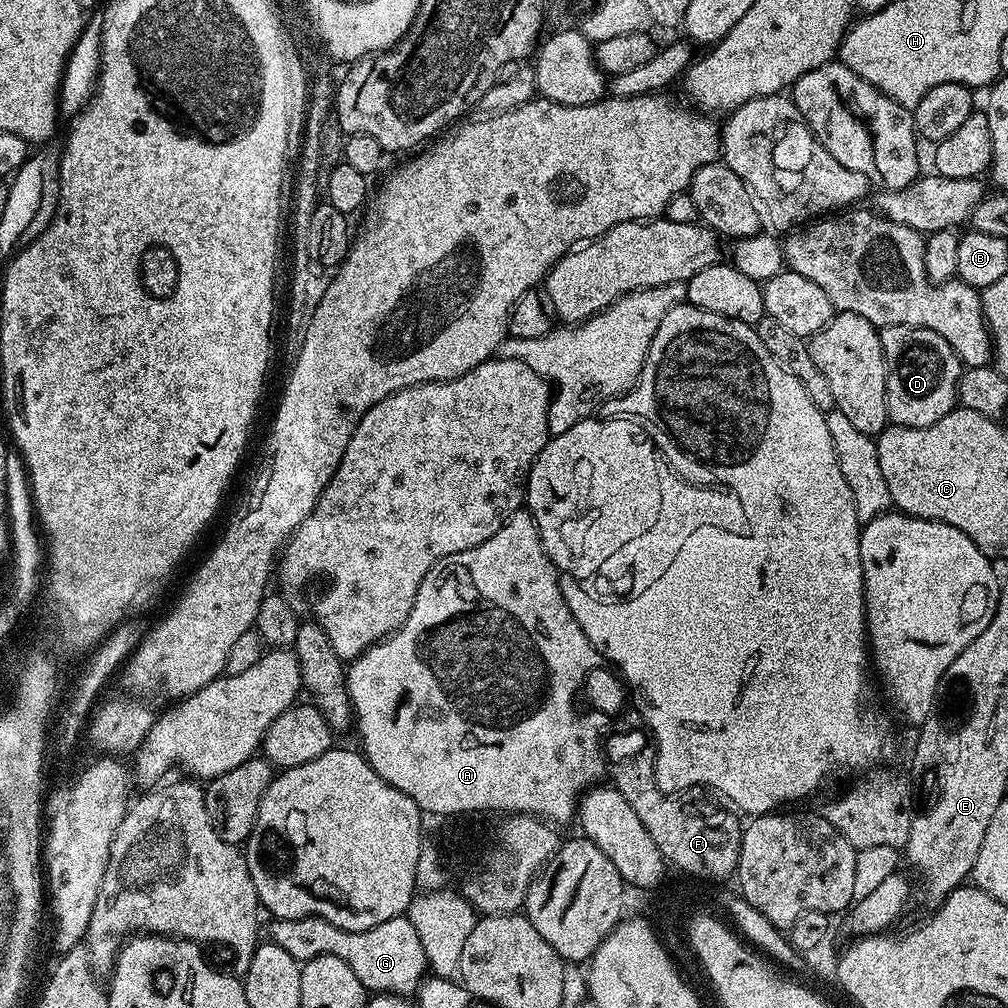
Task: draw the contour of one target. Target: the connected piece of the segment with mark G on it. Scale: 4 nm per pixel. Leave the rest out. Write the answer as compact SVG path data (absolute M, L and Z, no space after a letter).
M407 915L395 916L390 918L390 922L382 922L361 932L342 930L317 916L307 916L301 920L276 920L273 925L271 943L282 946L286 954L301 962L319 956L342 958L342 962L358 974L358 982L362 982L364 989L372 994L411 997L429 971L428 959L422 950L422 938L418 938L418 930L414 930Z

